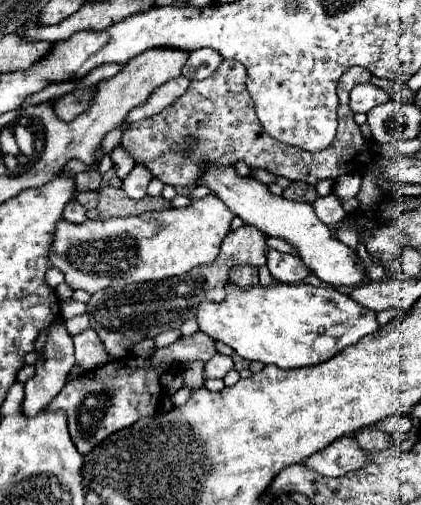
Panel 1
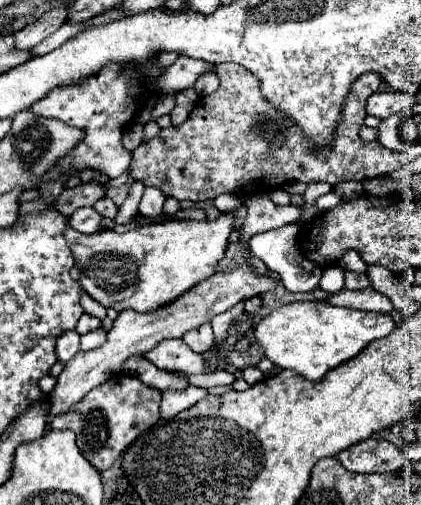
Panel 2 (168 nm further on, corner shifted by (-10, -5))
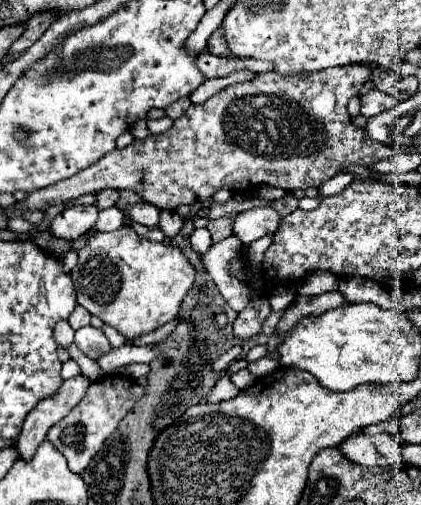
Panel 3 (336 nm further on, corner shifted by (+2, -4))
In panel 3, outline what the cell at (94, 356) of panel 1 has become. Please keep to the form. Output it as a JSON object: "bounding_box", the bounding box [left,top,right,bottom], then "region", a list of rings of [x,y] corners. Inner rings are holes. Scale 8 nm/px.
{"bounding_box":[74,326,112,360],"region":[[[86,326],[86,328],[80,328],[74,336],[74,344],[92,360],[98,360],[102,358],[104,354],[112,352],[112,346],[108,342],[108,338],[104,336],[102,330],[94,328],[94,326]]]}

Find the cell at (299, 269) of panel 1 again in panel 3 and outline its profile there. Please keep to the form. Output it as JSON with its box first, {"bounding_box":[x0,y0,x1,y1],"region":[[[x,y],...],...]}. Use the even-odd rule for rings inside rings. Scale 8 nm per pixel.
{"bounding_box":[234,206,280,246],"region":[[[272,206],[252,208],[240,212],[234,220],[234,236],[242,240],[244,246],[260,240],[262,236],[274,236],[280,226],[280,216]]]}

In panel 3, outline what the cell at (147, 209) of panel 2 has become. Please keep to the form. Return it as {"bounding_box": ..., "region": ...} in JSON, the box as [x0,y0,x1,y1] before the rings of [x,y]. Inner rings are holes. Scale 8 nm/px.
{"bounding_box":[128,202,160,228],"region":[[[138,202],[138,204],[132,204],[128,208],[128,216],[134,222],[144,224],[148,228],[156,228],[158,226],[158,214],[160,214],[160,210],[156,210],[156,206],[152,206],[148,202]]]}

